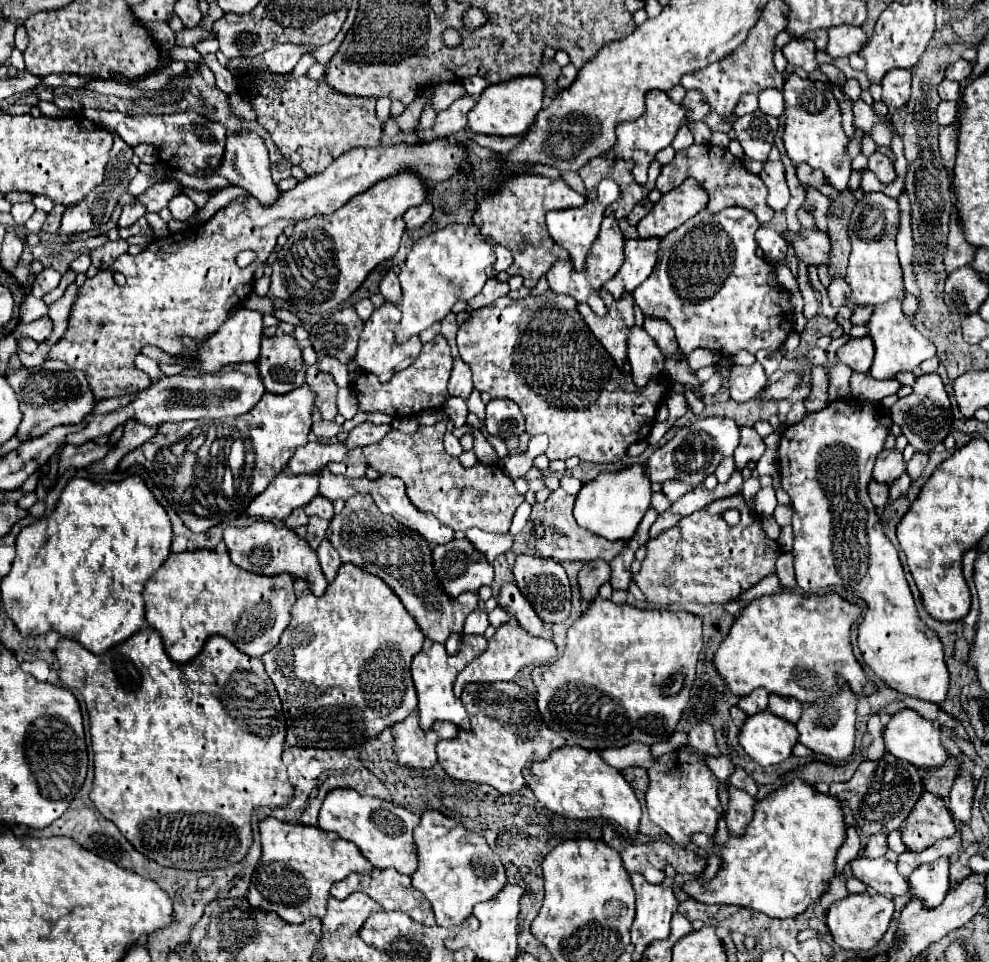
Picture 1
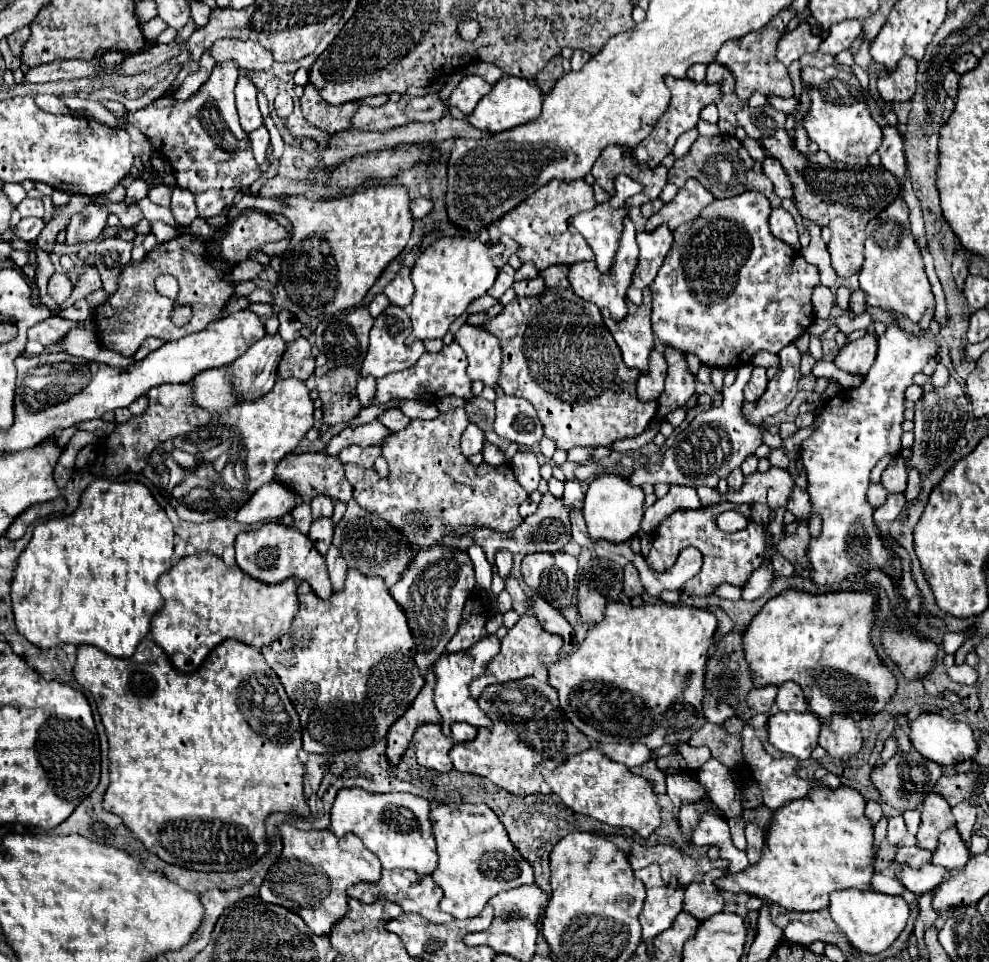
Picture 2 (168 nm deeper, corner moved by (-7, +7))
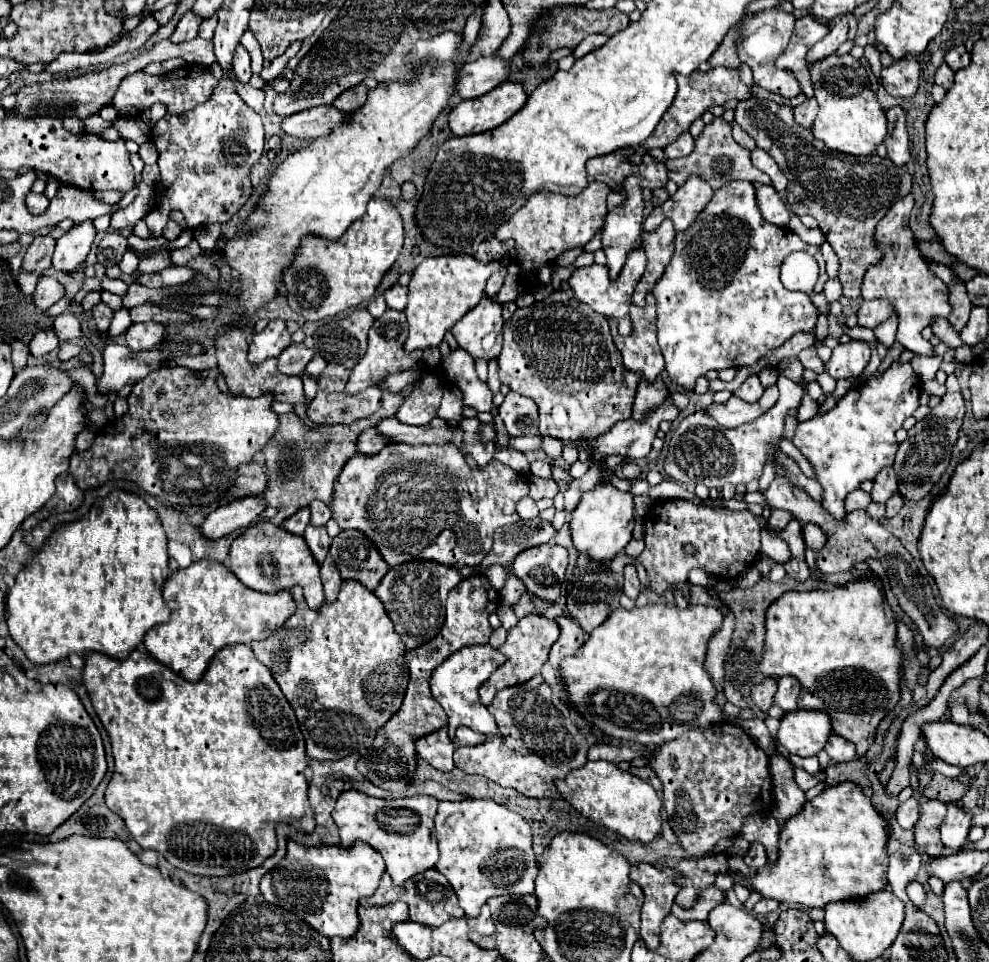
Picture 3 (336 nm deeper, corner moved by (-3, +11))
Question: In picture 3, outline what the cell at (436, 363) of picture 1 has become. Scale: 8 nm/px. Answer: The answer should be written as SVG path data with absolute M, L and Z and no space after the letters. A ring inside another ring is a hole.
M455 350L451 352L449 358L443 362L443 374L449 384L455 384L463 396L465 396L465 406L473 408L475 412L489 412L493 408L493 392L485 382L479 380L475 372L475 360L467 350Z

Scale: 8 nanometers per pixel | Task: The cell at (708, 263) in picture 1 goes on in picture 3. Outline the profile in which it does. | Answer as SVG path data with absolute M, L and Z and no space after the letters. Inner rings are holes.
M727 182L725 186L721 186L711 202L705 206L705 210L697 216L697 220L693 222L693 226L689 226L689 230L683 230L683 232L677 232L675 236L675 254L673 254L673 260L671 264L665 268L665 274L661 278L661 282L657 282L657 286L653 288L653 296L657 300L657 336L659 336L659 346L661 346L661 352L665 356L665 366L667 366L667 374L671 378L673 384L685 388L685 390L693 390L695 388L695 382L699 376L705 376L709 370L723 370L723 368L743 368L743 366L755 366L763 356L767 356L769 352L777 350L779 346L783 346L793 334L797 332L811 332L815 328L815 322L817 322L817 316L819 316L819 310L817 306L811 302L811 296L805 294L805 292L791 292L787 288L783 288L781 280L779 280L779 266L783 264L785 256L795 252L795 250L805 250L809 254L815 256L815 260L819 262L819 268L821 268L821 274L819 274L819 280L815 284L815 290L813 292L821 292L825 282L827 282L827 272L825 272L825 260L821 256L821 248L819 246L813 246L813 244L805 244L801 242L801 238L787 230L787 228L779 228L779 226L773 226L769 222L765 222L761 218L761 212L759 212L759 206L755 202L755 190L753 190L753 184L751 182Z

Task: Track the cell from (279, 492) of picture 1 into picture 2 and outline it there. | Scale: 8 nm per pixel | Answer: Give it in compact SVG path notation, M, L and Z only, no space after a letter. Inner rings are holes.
M271 482L269 486L261 486L257 494L239 510L237 522L253 524L253 522L271 522L279 520L287 512L297 506L297 492L287 484Z

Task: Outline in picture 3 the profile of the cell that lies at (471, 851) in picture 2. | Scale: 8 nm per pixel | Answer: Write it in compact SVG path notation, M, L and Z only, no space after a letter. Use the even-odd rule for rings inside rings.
M461 800L461 802L439 802L439 810L435 816L435 830L439 840L439 862L437 870L449 880L453 886L459 906L465 910L469 918L477 918L481 906L493 898L503 894L531 894L535 890L537 878L537 860L533 854L533 834L529 822L517 812L493 802L493 800Z

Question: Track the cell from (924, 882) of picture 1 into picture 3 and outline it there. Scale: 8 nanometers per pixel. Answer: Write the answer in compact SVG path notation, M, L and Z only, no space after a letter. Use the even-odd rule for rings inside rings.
M949 802L947 804L947 816L941 824L941 842L947 848L957 852L965 844L969 828L971 828L971 816L963 808L959 808L957 804Z

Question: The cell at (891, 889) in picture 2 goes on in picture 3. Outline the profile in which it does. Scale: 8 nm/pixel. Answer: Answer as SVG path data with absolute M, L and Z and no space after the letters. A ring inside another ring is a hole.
M911 882L907 886L907 894L909 894L909 898L911 898L911 902L915 906L923 906L923 902L925 902L925 888L919 882Z

